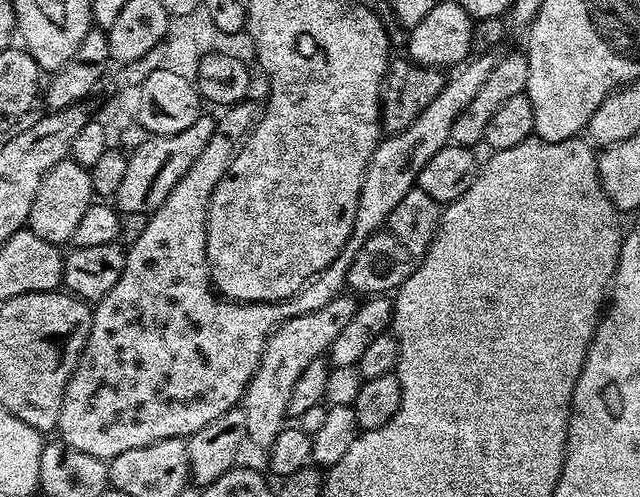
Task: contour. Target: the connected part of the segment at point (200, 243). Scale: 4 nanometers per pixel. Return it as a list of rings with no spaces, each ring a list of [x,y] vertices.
[[[483,53],[480,59],[474,59],[460,66],[454,72],[456,75],[444,82],[441,93],[437,93],[437,97],[425,105],[423,112],[406,129],[380,138],[363,178],[350,237],[339,251],[339,256],[319,272],[314,281],[308,282],[299,294],[289,299],[274,303],[241,304],[216,294],[207,266],[207,232],[201,207],[195,203],[189,204],[183,224],[179,224],[172,204],[162,203],[146,220],[148,223],[136,237],[135,244],[129,247],[125,269],[117,285],[113,285],[102,301],[94,304],[91,332],[87,344],[83,346],[83,356],[79,358],[79,364],[71,374],[63,394],[58,438],[81,453],[110,461],[121,453],[129,453],[129,449],[148,447],[162,439],[189,437],[197,429],[209,425],[209,421],[221,417],[221,413],[240,406],[249,381],[259,368],[263,346],[267,344],[272,329],[284,319],[316,311],[344,290],[349,265],[353,265],[353,257],[357,257],[361,245],[365,245],[365,241],[389,217],[389,213],[397,209],[401,197],[405,197],[405,193],[418,184],[421,169],[425,169],[429,157],[448,146],[453,121],[457,121],[457,117],[461,117],[461,113],[467,110],[469,101],[477,97],[477,89],[485,85],[485,77],[493,73],[496,60],[494,54]]]

